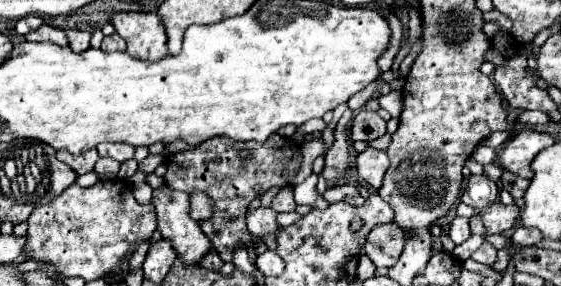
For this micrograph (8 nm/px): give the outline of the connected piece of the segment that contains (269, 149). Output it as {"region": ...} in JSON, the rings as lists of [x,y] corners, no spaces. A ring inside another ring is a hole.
{"region":[[[279,134],[269,136],[269,140],[265,140],[263,144],[235,142],[229,138],[209,138],[195,148],[165,154],[167,174],[163,176],[163,180],[171,190],[181,190],[187,194],[193,190],[203,190],[205,194],[213,196],[213,218],[199,222],[199,226],[211,240],[213,248],[219,252],[221,260],[231,262],[237,248],[247,248],[253,240],[245,224],[247,206],[273,186],[291,186],[301,164],[301,144],[293,138],[281,138]],[[241,152],[249,152],[249,158],[241,158]]]}

